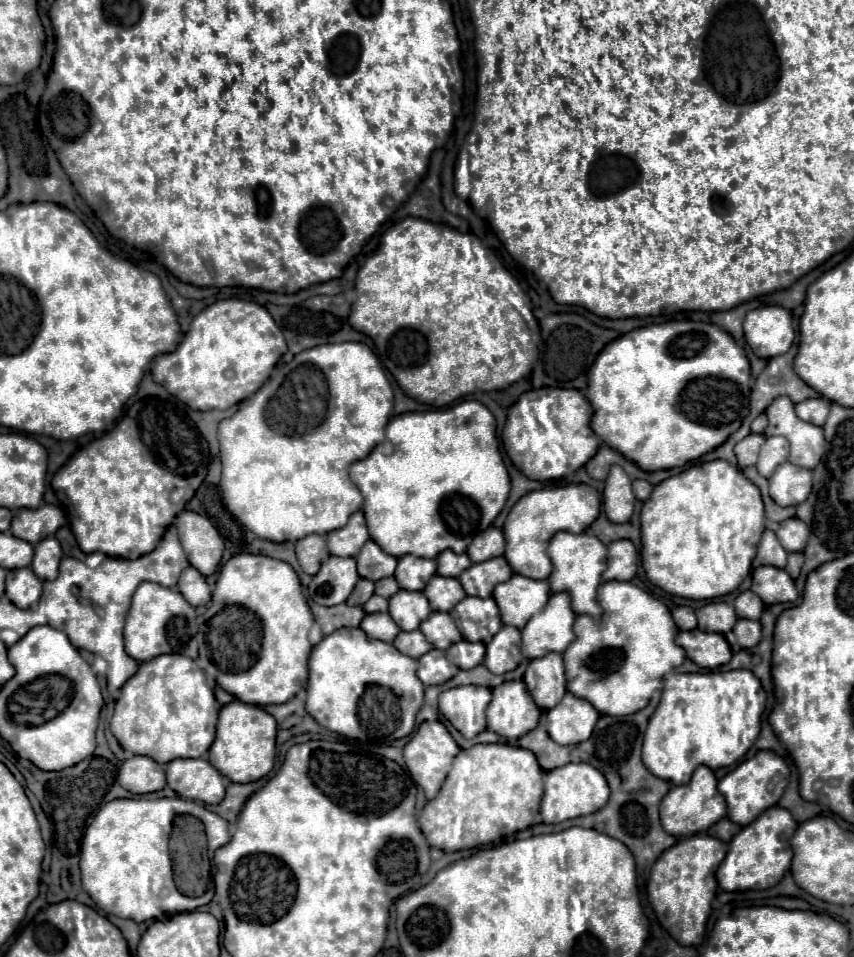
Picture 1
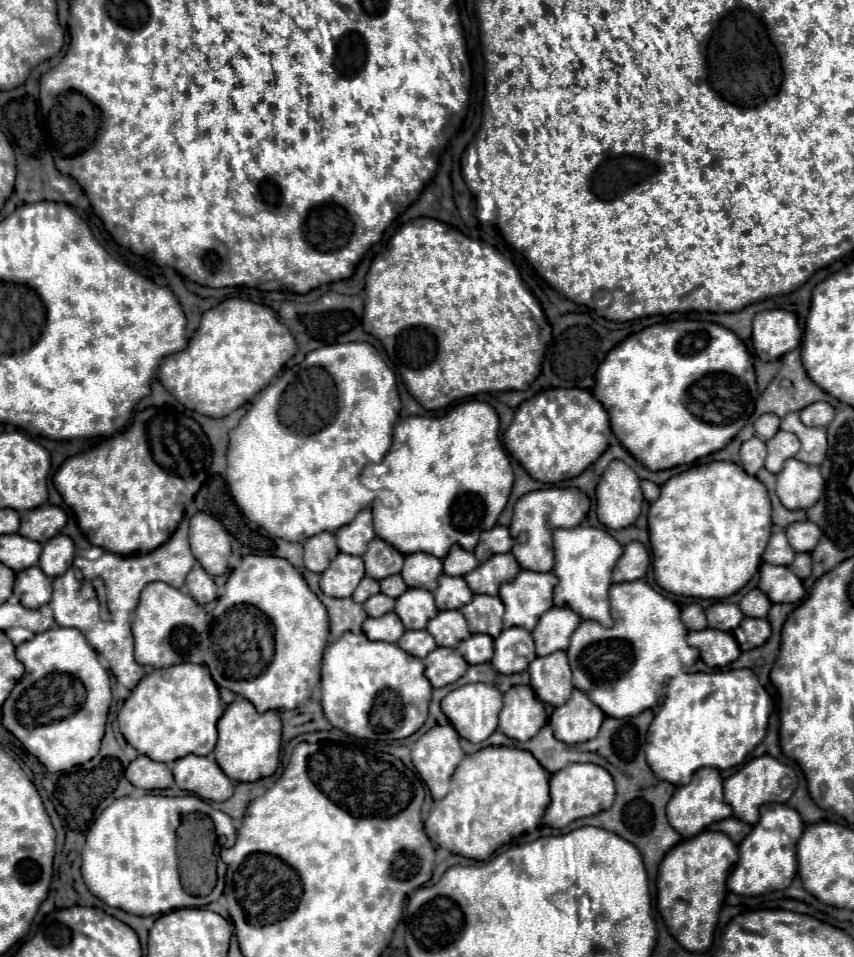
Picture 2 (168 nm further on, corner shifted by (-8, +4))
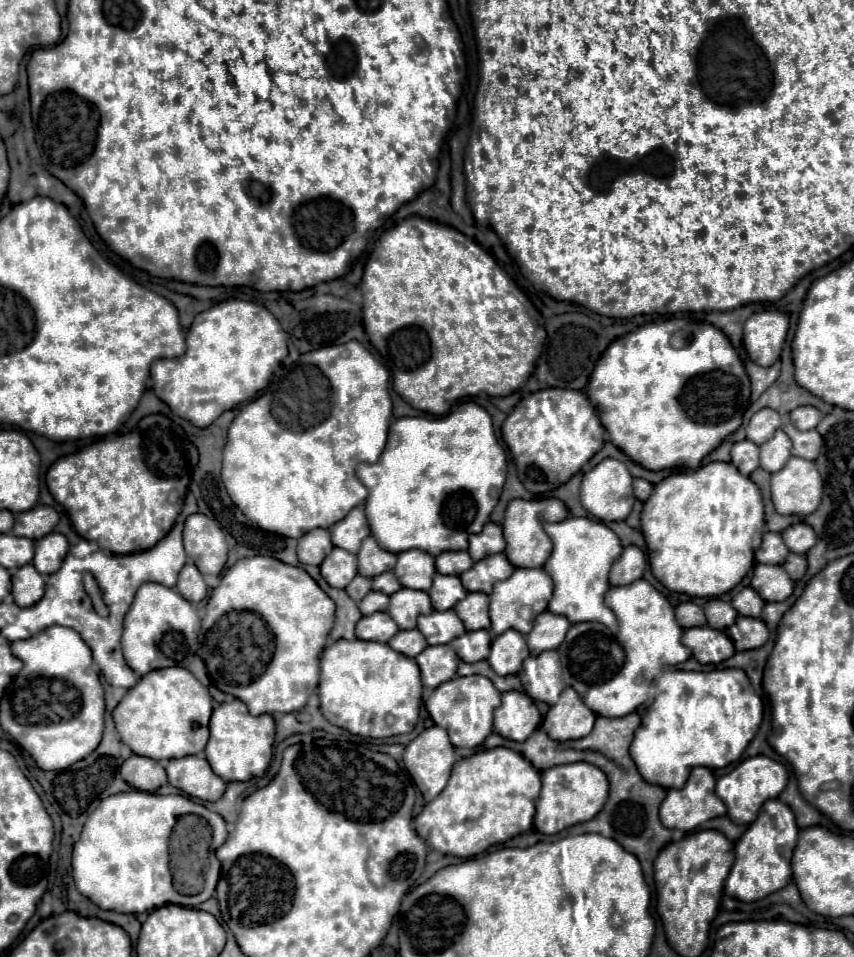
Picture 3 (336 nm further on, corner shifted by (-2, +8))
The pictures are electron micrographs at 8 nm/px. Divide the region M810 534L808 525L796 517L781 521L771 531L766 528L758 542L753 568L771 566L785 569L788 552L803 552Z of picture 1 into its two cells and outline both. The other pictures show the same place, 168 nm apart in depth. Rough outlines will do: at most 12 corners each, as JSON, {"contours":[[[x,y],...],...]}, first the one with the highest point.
{"contours":[[[801,519],[781,521],[775,534],[786,552],[803,552],[811,530]],[[766,528],[758,542],[753,568],[785,569],[788,552],[775,529]]]}

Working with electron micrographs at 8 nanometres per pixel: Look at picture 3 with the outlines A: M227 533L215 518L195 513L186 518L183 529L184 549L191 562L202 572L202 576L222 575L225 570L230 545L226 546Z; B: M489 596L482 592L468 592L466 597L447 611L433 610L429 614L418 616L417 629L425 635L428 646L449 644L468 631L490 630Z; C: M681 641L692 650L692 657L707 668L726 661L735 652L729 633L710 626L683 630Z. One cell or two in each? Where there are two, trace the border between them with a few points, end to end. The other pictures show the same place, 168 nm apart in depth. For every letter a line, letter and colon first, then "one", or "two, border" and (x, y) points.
A: one
B: two, border (454, 608), (453, 610), (466, 632)
C: one

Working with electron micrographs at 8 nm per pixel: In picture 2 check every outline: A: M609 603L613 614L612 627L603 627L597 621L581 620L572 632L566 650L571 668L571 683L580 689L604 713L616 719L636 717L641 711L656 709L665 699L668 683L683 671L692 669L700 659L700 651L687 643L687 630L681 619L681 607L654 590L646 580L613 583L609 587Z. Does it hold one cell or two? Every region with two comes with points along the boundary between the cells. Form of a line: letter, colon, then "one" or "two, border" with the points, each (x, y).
A: one

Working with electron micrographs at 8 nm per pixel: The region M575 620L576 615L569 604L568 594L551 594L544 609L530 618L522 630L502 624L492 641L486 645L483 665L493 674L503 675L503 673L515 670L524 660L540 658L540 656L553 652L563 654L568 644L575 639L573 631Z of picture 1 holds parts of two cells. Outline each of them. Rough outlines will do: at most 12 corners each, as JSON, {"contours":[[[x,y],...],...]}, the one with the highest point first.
{"contours":[[[551,594],[521,630],[523,658],[563,654],[575,639],[568,594]],[[502,624],[483,665],[496,675],[525,660],[521,630]]]}

